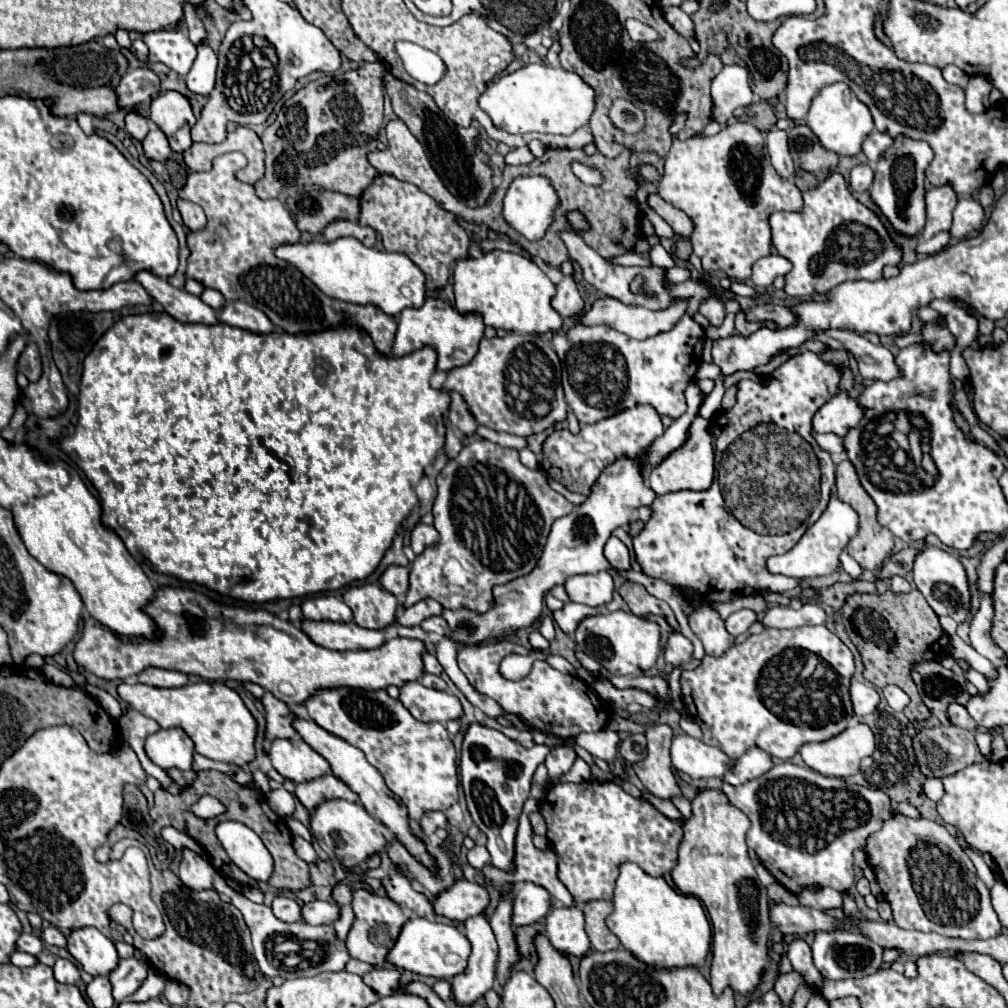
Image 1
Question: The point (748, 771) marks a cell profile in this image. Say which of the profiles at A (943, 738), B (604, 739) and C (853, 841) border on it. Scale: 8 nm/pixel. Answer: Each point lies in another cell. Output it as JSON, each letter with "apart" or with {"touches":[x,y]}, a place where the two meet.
{"A":"apart","B":"apart","C":{"touches":[751,779]}}

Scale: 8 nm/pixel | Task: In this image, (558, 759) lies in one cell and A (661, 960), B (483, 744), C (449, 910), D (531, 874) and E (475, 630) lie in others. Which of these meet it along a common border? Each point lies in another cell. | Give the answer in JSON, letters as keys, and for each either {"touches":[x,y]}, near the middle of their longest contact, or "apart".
{"A":{"touches":[639,868]},"B":{"touches":[546,756]},"C":"apart","D":{"touches":[560,877]},"E":"apart"}

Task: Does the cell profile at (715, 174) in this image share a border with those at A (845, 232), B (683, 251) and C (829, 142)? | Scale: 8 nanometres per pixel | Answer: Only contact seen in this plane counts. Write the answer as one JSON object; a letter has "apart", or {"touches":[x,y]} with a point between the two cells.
{"A":{"touches":[783,211]},"B":{"touches":[691,245]},"C":"apart"}

